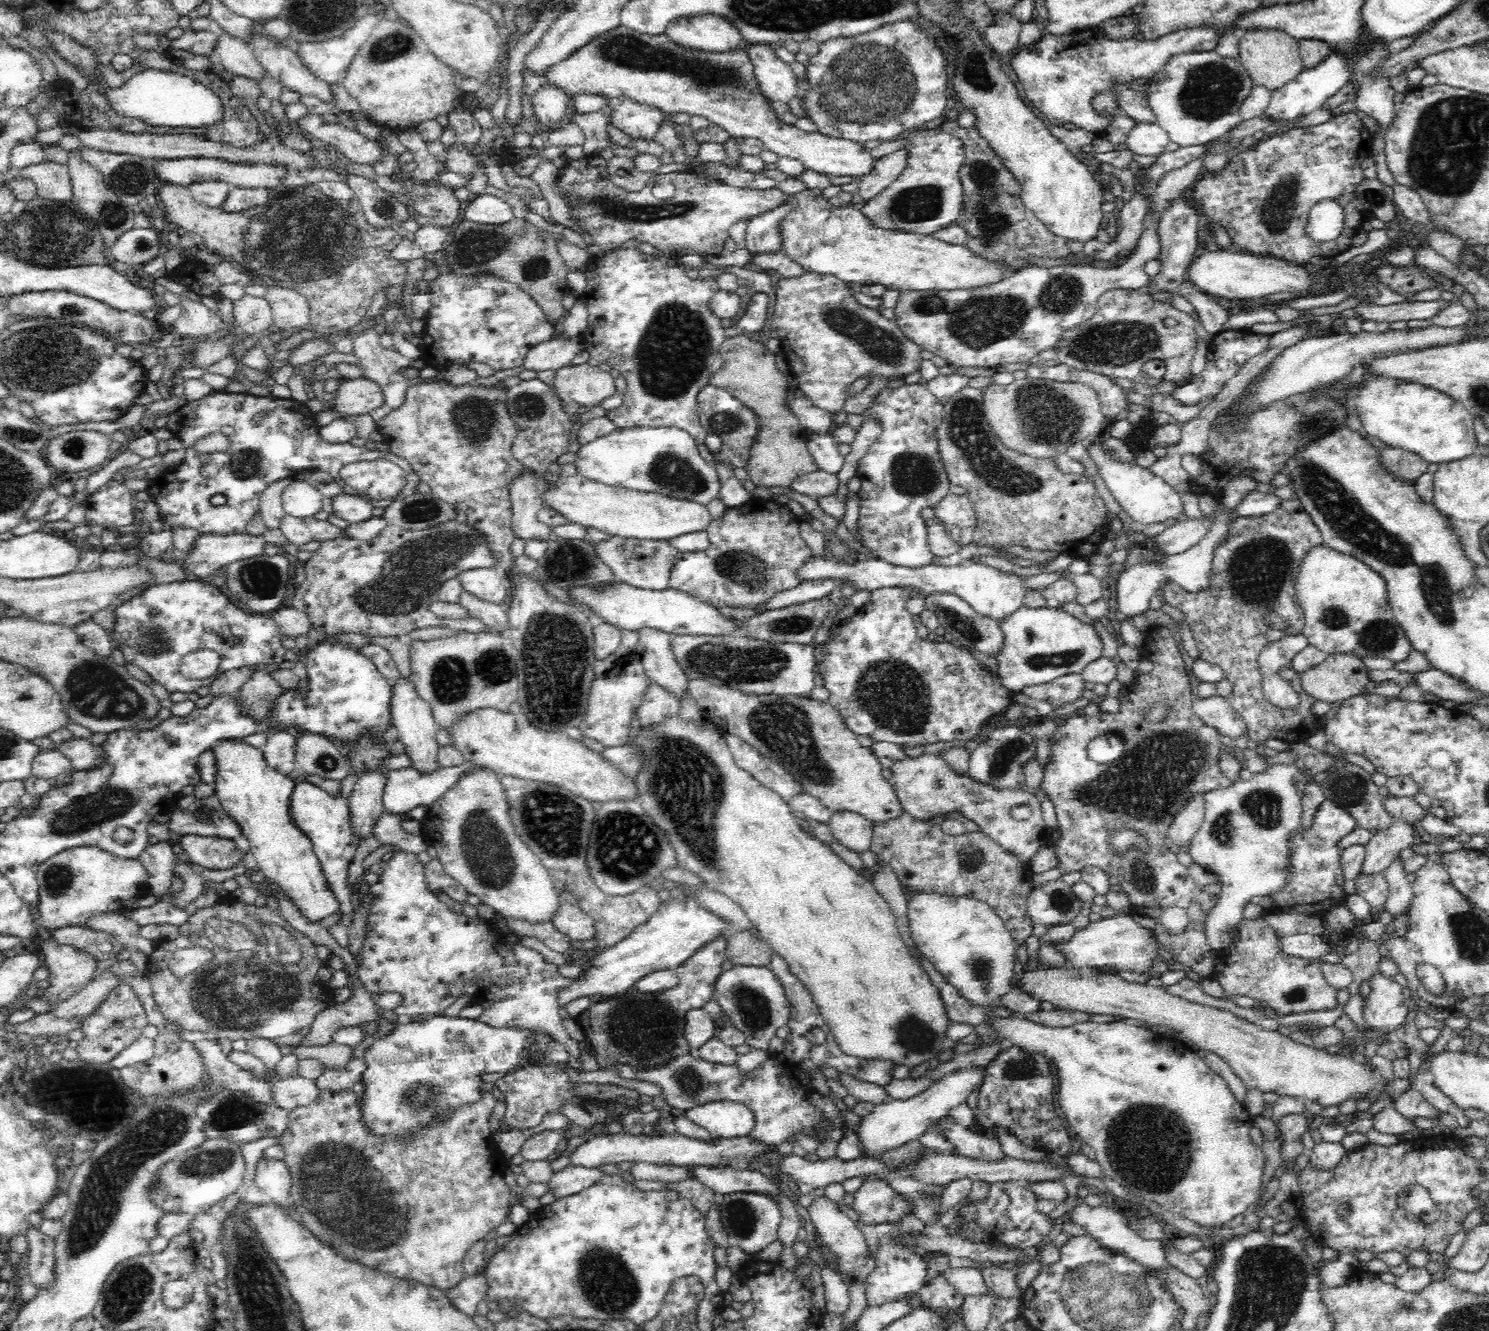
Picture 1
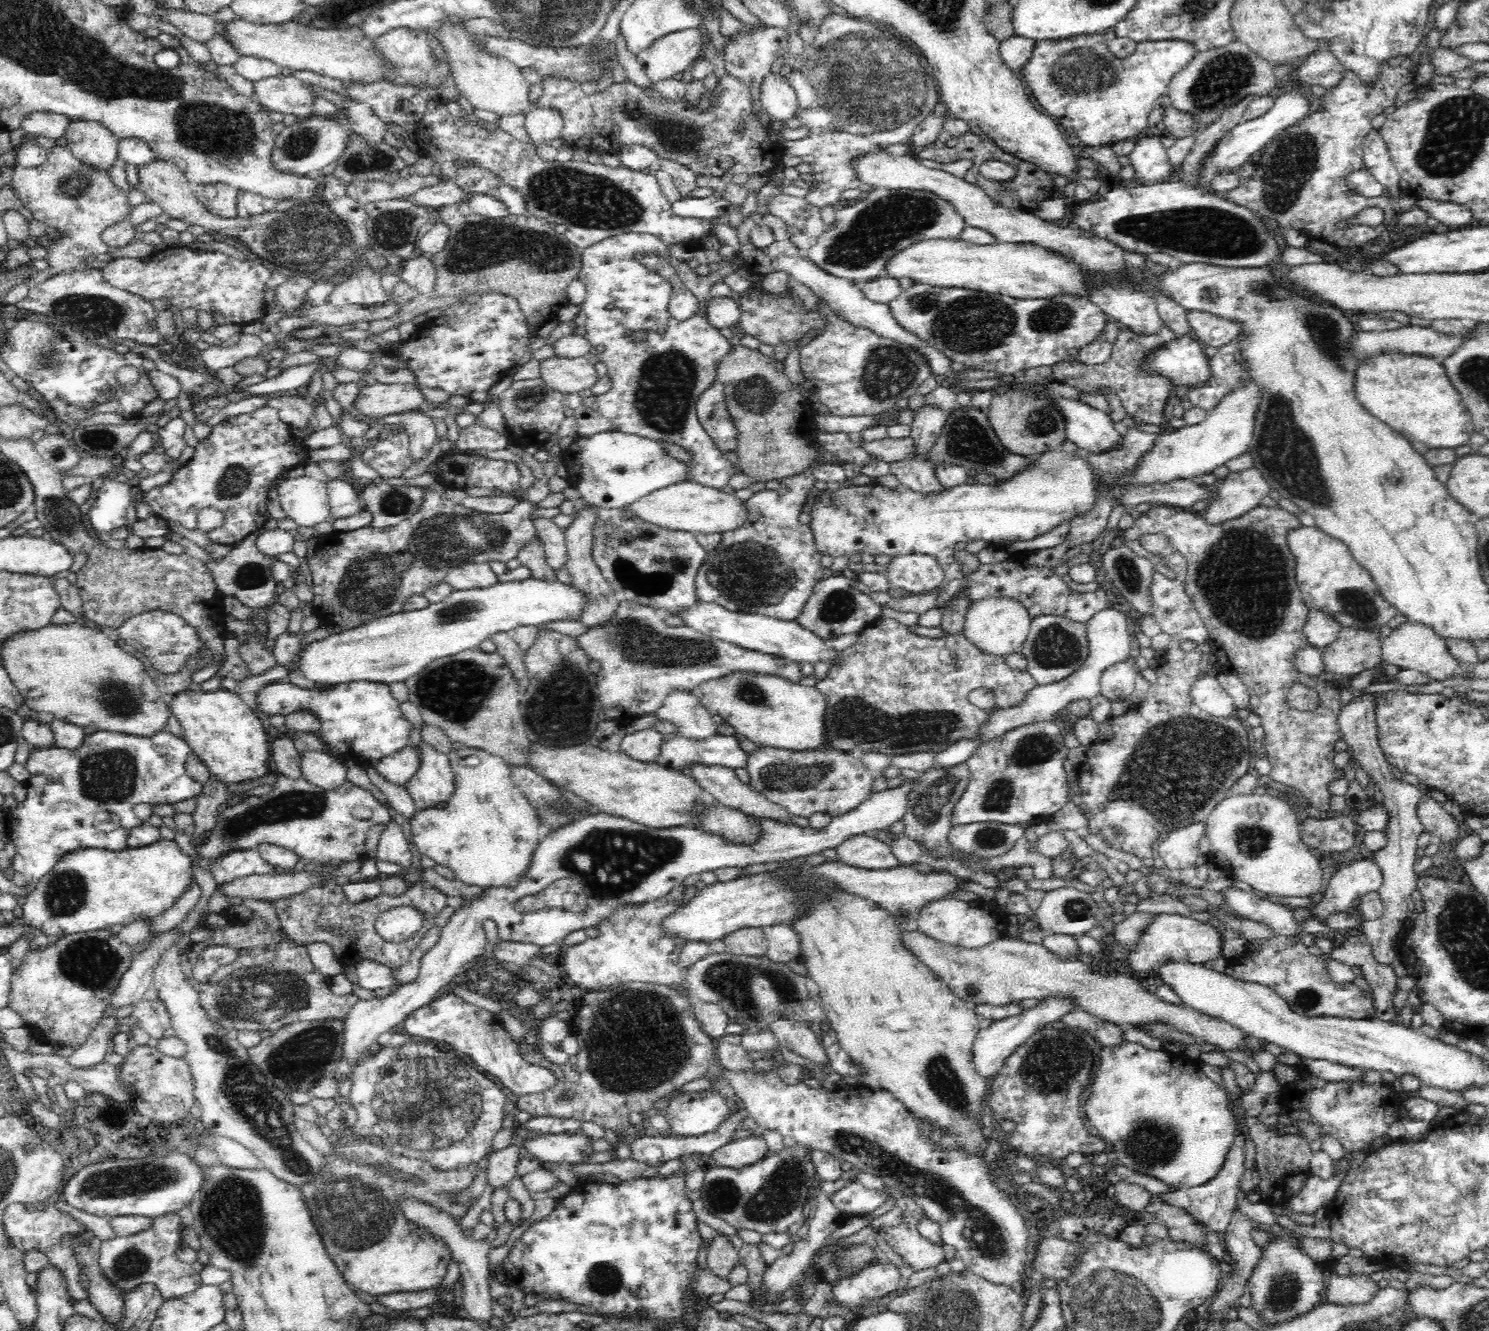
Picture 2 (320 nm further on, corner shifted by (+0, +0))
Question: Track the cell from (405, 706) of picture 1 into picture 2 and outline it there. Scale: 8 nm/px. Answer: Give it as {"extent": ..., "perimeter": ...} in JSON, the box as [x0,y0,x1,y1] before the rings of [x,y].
{"extent":[407,741,456,815],"perimeter":[[[422,741],[414,748],[418,749],[418,753],[420,753],[420,766],[418,766],[418,770],[408,782],[407,790],[415,804],[415,815],[422,812],[422,810],[434,807],[439,802],[444,802],[454,792],[456,784],[454,783],[452,764],[446,754],[437,752],[430,744]]]}

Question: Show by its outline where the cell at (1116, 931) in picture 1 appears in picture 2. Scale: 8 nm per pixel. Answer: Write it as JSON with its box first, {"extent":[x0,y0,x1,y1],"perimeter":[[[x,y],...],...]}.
{"extent":[1124,913,1223,973],"perimeter":[[[1158,913],[1139,932],[1135,945],[1127,948],[1124,966],[1132,972],[1152,973],[1164,964],[1203,964],[1207,960],[1223,962],[1221,936],[1215,928],[1206,926],[1192,917],[1180,914]]]}

